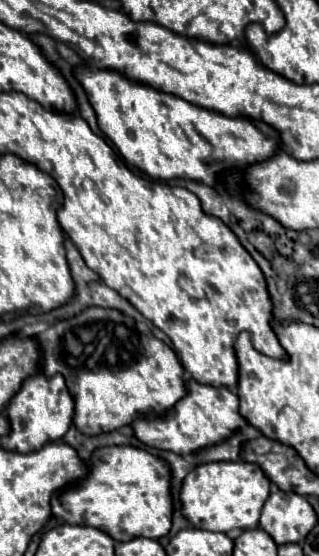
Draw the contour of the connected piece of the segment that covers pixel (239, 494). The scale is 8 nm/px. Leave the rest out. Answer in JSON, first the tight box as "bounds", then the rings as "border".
{"bounds":[180,461,270,531],"border":[[[220,461],[196,465],[182,481],[180,503],[182,515],[198,529],[222,531],[256,529],[258,517],[266,497],[270,495],[270,481],[258,465],[244,461]]]}

